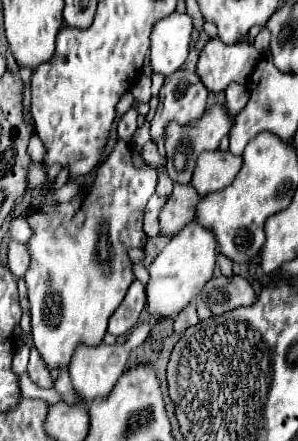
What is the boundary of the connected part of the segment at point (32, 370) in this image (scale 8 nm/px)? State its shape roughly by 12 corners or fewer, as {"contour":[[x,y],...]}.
{"contour":[[31,348],[27,374],[39,388],[53,388],[53,374]]}

